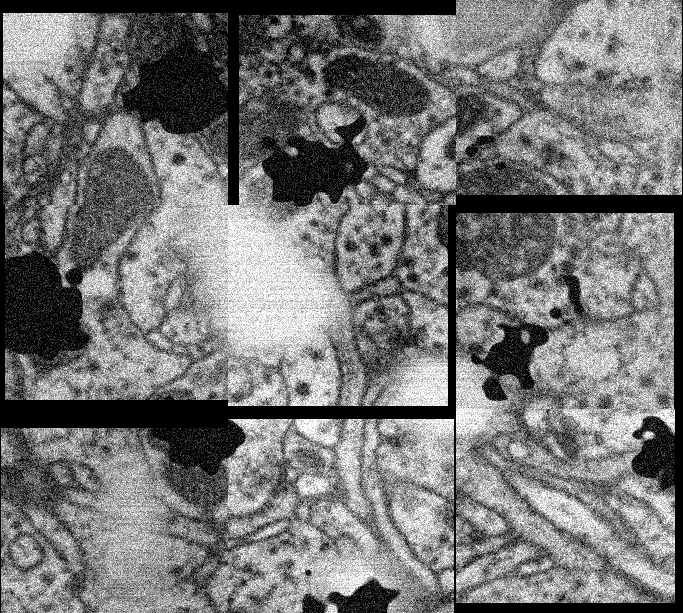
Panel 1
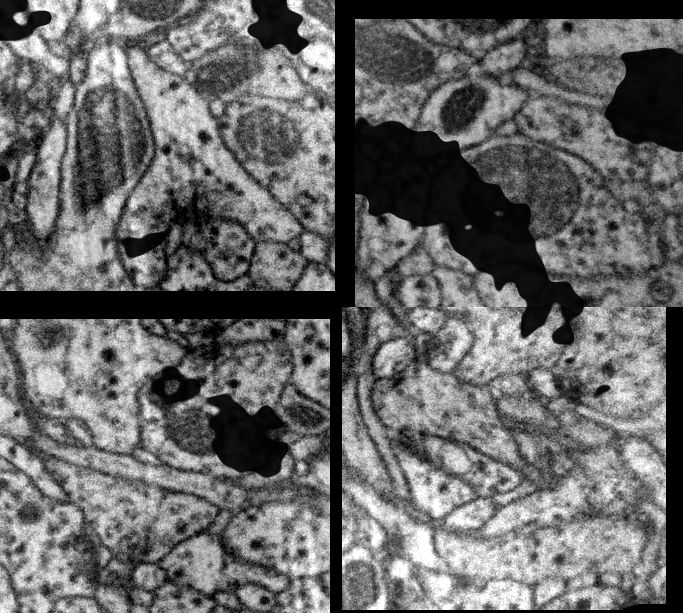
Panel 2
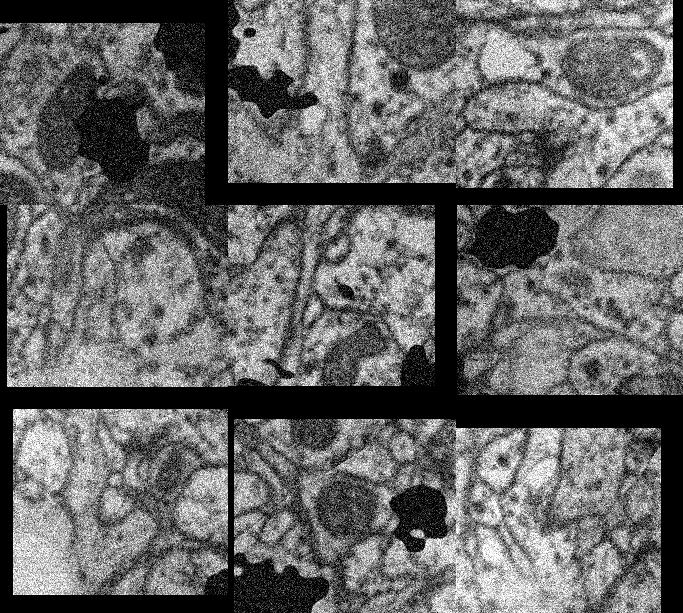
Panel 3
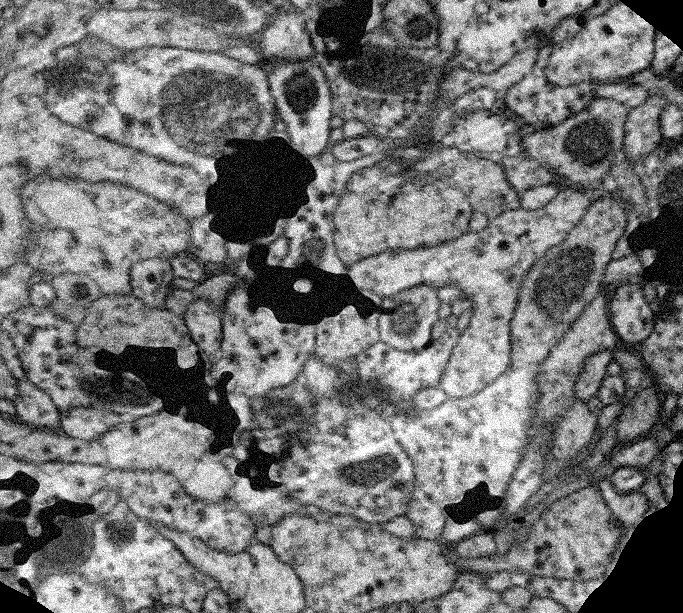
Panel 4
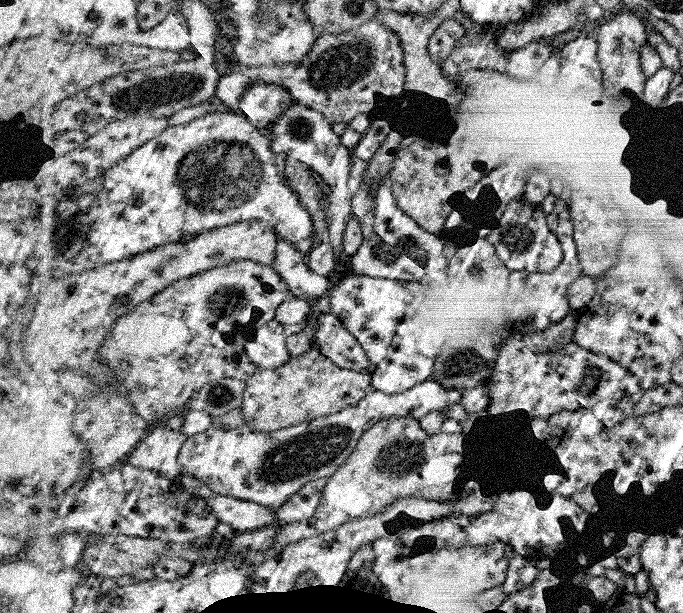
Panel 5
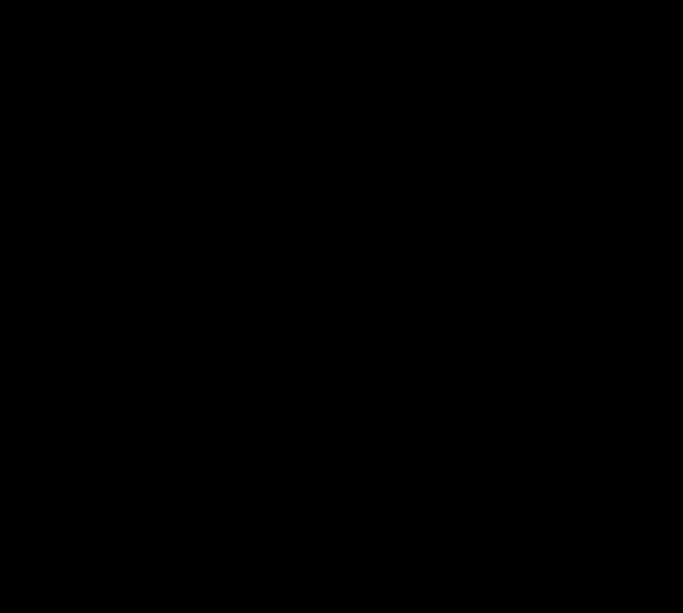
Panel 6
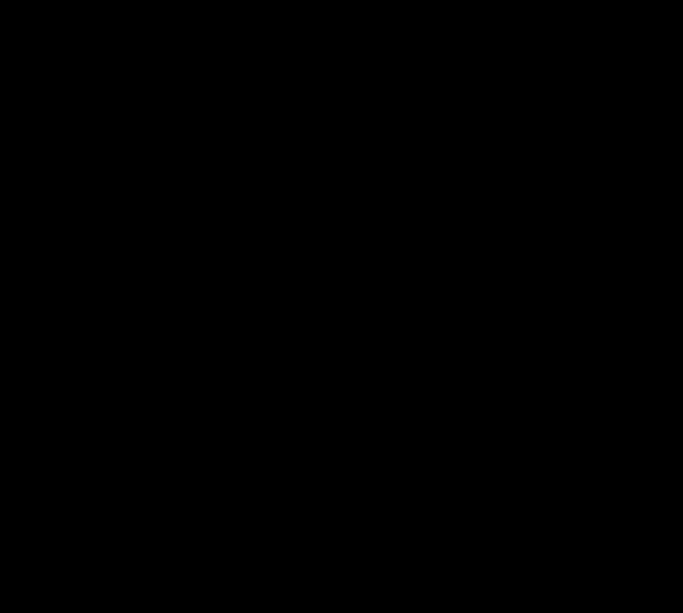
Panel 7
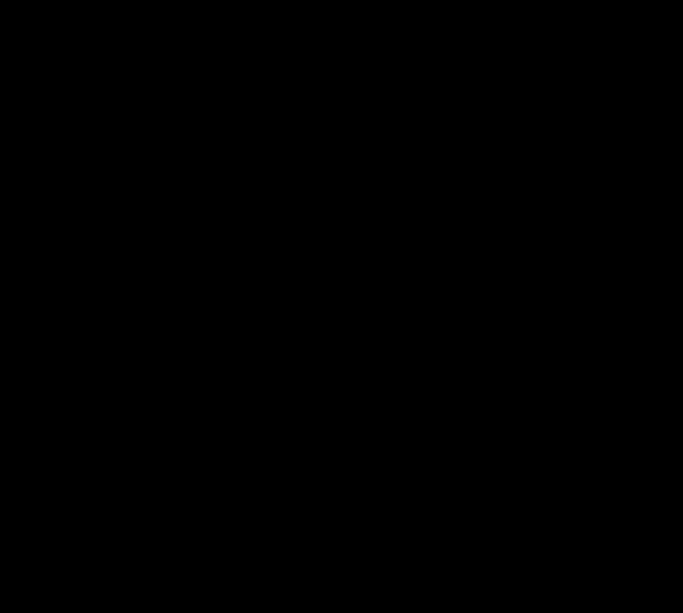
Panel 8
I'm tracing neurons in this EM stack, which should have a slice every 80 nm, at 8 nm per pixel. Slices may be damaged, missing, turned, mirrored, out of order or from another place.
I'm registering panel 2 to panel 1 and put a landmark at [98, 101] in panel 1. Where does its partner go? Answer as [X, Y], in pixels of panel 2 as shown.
[87, 41]

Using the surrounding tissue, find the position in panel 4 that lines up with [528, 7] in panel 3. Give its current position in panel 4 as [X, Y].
[573, 388]

